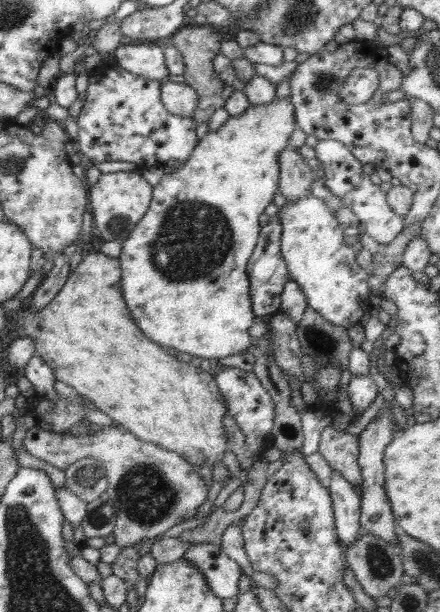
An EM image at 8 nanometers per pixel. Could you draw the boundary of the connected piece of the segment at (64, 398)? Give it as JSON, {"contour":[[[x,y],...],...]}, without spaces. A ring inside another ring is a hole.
{"contour":[[[58,380],[55,383],[55,387],[61,398],[58,401],[54,401],[56,406],[47,416],[43,418],[37,416],[38,424],[50,424],[53,432],[68,434],[66,431],[69,431],[70,427],[87,419],[85,408],[74,388]]]}

